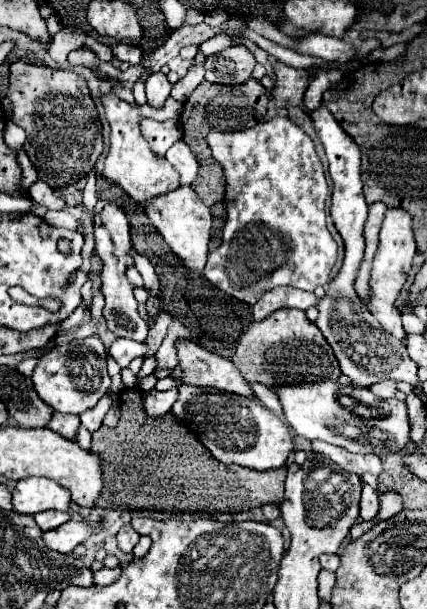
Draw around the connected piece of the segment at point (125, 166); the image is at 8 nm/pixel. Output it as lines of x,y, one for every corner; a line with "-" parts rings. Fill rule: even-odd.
107,93
101,95
101,103
105,109
105,117
109,121
111,127
111,145
109,145
109,153
105,157
105,169
103,175
117,183
127,195
131,195
131,199
135,199
139,205
143,205
143,201
161,195
161,193
169,193
173,189
177,189
179,183
179,173
175,171
175,167
165,159
159,157
151,151
149,143
145,141
145,137
139,131
139,121
143,118
152,118
157,121
165,121
169,119
178,120
181,115
181,103
177,103
173,97
168,97
167,103
161,109
153,109
149,105
129,105
123,99
117,99
117,93

